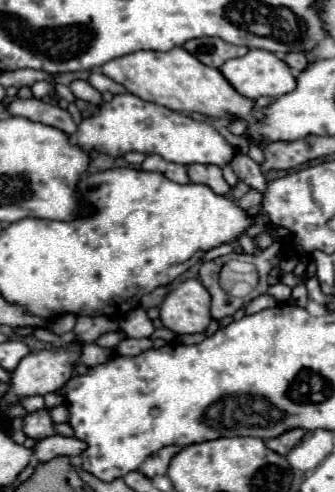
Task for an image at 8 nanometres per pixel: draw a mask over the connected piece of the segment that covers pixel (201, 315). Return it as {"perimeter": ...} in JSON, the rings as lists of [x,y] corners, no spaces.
{"perimeter":[[[185,280],[173,288],[161,304],[161,322],[175,334],[203,332],[209,322],[211,296],[199,280]]]}

